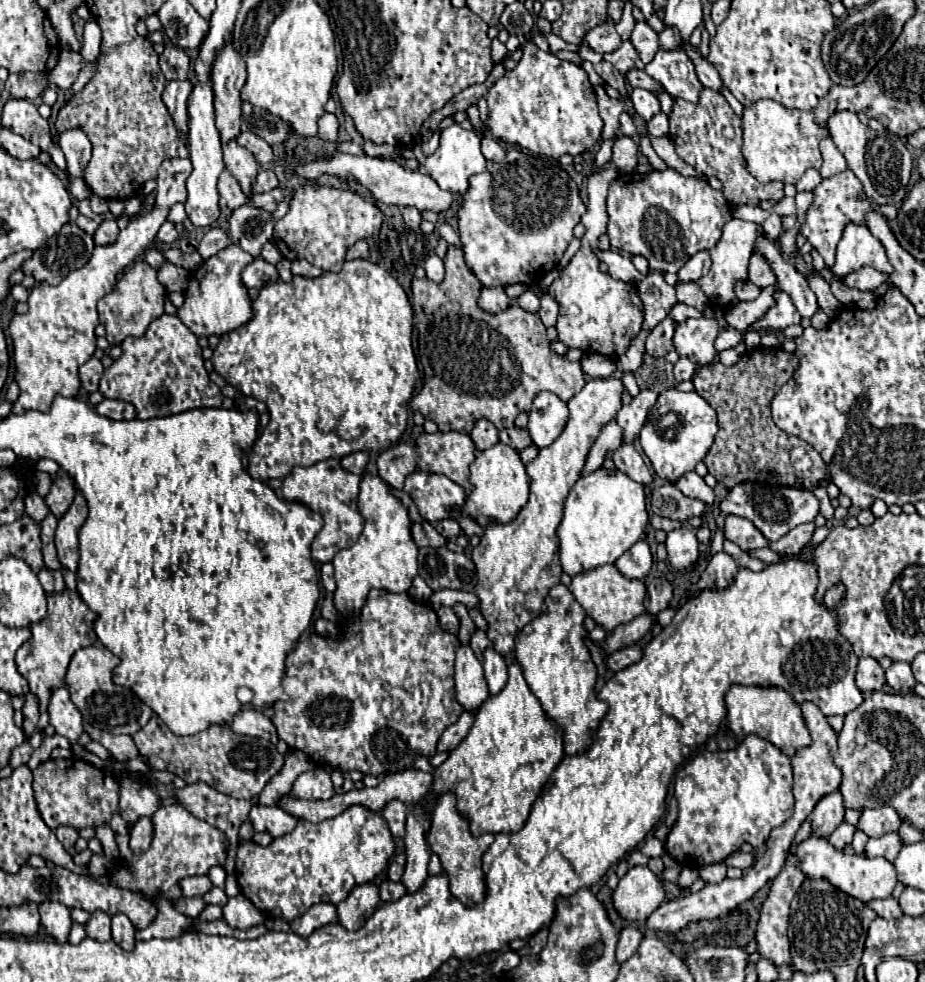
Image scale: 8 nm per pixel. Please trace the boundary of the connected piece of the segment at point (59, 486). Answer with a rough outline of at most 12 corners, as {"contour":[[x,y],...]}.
{"contour":[[69,474],[53,480],[45,496],[49,510],[61,518],[75,496]]}

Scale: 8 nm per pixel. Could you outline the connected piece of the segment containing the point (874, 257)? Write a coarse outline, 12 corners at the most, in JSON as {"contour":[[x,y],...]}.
{"contour":[[849,224],[829,270],[845,278],[863,266],[893,274],[883,244]]}

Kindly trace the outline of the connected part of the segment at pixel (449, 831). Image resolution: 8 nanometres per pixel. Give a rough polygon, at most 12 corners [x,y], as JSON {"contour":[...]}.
{"contour":[[453,790],[433,808],[429,844],[465,906],[485,898],[481,856]]}

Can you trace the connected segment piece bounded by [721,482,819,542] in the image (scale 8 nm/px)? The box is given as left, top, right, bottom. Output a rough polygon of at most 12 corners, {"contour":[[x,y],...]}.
{"contour":[[737,484],[725,514],[751,520],[769,542],[813,522],[809,490]]}

